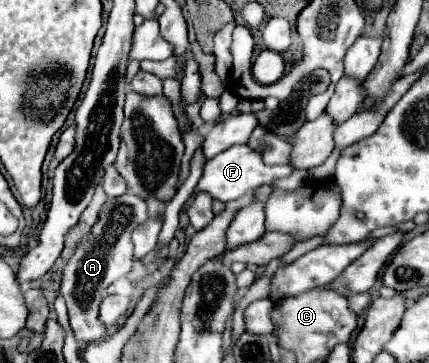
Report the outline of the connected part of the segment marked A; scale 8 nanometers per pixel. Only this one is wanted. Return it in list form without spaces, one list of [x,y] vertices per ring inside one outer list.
[[[123,194],[119,198],[107,200],[107,204],[103,206],[103,212],[99,214],[99,222],[93,226],[87,240],[79,244],[79,248],[67,262],[63,270],[61,296],[67,302],[69,322],[79,342],[91,344],[107,336],[107,328],[99,320],[101,296],[105,296],[105,288],[111,284],[115,270],[123,270],[125,274],[131,268],[131,262],[133,262],[131,232],[143,220],[147,220],[147,206],[143,198],[135,194]]]

